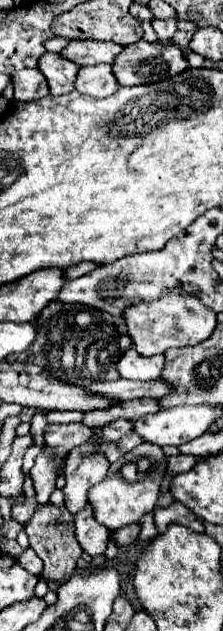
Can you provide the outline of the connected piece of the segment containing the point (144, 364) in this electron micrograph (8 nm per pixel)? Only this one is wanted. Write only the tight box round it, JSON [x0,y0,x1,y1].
[116,348,162,380]

